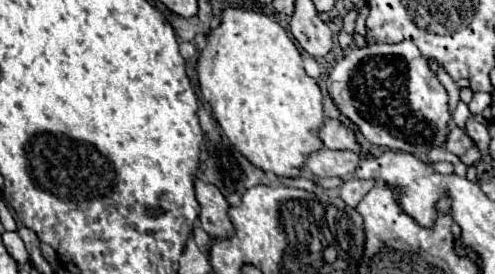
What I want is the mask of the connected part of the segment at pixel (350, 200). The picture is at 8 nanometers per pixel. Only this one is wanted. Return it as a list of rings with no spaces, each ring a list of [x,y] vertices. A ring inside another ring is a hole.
[[[350,178],[340,186],[340,198],[348,206],[358,206],[358,202],[366,196],[366,192],[376,184],[376,180],[360,180],[360,178]]]

